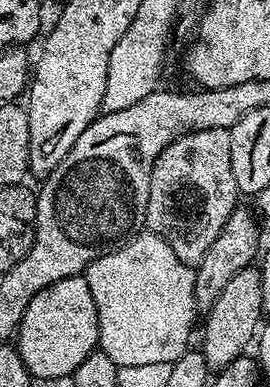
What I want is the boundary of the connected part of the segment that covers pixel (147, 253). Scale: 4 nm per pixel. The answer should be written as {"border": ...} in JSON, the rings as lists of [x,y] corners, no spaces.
{"border":[[[152,230],[142,231],[121,248],[88,264],[83,275],[87,286],[91,286],[91,298],[95,298],[100,351],[106,352],[118,368],[144,366],[151,362],[174,364],[190,347],[189,331],[193,328],[195,313],[193,291],[196,274],[190,265],[175,258],[171,246],[167,246],[162,236],[155,235]]]}

